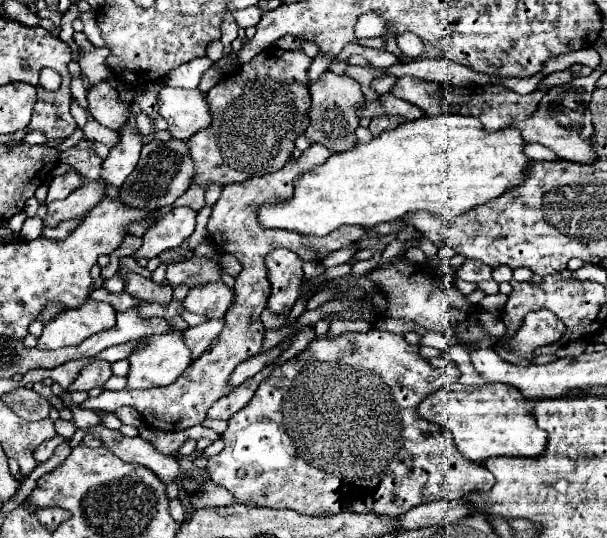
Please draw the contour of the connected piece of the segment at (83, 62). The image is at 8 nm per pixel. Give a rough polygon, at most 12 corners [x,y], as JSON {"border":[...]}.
{"border":[[82,32],[73,40],[78,64],[94,86],[112,76],[108,48],[96,48]]}

